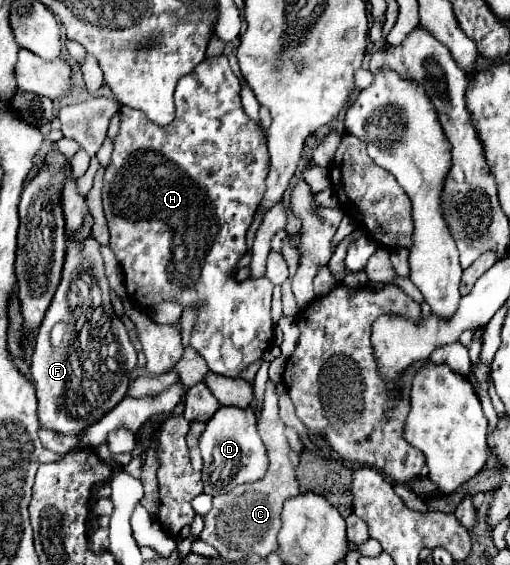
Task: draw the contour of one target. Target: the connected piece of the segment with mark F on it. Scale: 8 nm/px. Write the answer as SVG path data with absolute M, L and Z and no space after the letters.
M71 171L67 183L63 183L61 203L67 235L63 277L39 327L35 355L31 357L31 375L39 389L39 423L63 435L79 435L85 427L111 411L127 395L129 375L137 365L137 353L127 329L111 305L103 257L99 253L101 245L93 235L83 239L83 247L71 243L71 235L83 227L83 219L89 213L87 197L77 191L77 181L79 177Z

